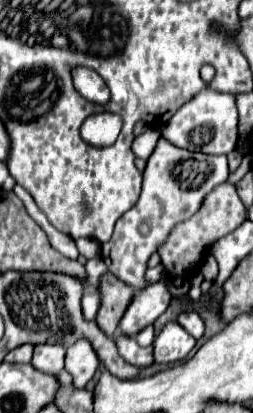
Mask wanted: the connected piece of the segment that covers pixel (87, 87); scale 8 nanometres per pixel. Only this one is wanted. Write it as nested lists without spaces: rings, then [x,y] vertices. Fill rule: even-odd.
[[[77,66],[71,70],[71,76],[73,76],[73,86],[75,90],[87,98],[89,102],[95,102],[95,104],[105,104],[109,100],[109,88],[105,86],[103,78],[91,70],[91,68],[83,68],[83,66]]]

